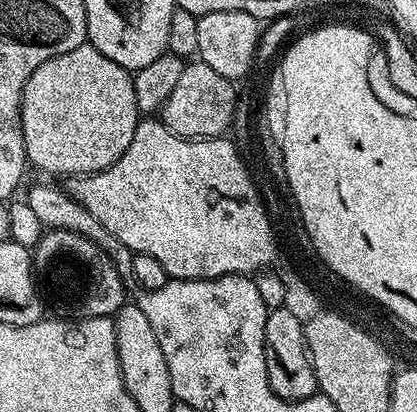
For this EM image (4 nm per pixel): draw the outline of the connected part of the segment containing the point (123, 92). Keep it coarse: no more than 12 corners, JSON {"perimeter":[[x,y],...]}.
{"perimeter":[[86,41],[21,94],[25,158],[105,171],[139,122],[133,75]]}

